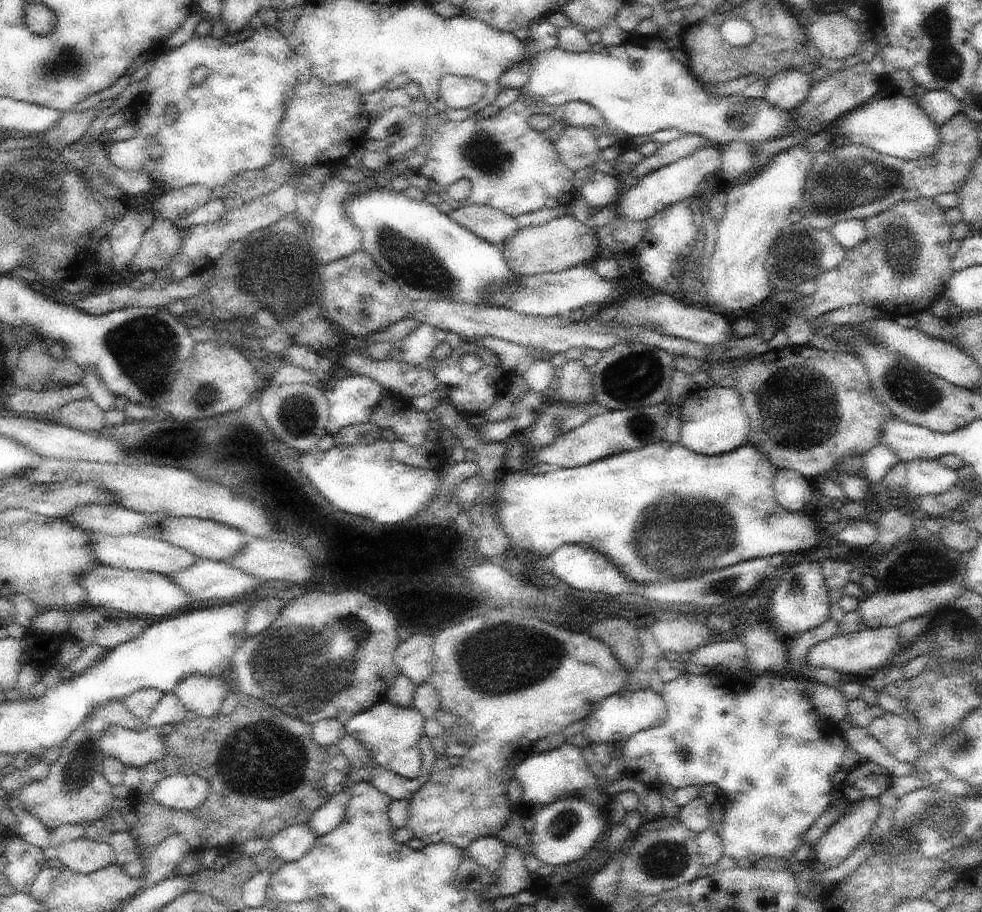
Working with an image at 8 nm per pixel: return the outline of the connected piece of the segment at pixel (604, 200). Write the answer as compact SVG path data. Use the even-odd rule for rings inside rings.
M594 170L583 180L577 193L585 198L587 206L604 208L606 205L616 204L620 183L621 179L613 172Z

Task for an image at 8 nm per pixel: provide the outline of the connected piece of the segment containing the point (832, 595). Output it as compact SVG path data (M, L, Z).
M826 559L821 563L821 569L829 590L830 619L839 624L846 612L840 608L838 602L845 594L845 586L850 581L849 576L854 567L848 562Z

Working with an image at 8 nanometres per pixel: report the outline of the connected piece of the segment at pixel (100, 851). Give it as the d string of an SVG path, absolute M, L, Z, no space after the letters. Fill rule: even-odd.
M85 837L58 846L50 845L43 853L49 863L60 864L83 875L113 862L113 850L108 842L96 842Z

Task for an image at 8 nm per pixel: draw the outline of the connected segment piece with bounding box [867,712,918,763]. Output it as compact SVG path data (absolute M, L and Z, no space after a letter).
M885 712L873 720L867 730L899 761L910 763L918 756L918 748L908 735L906 721L900 715Z

